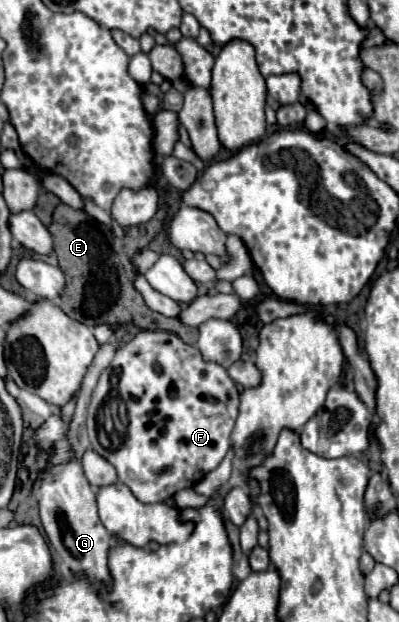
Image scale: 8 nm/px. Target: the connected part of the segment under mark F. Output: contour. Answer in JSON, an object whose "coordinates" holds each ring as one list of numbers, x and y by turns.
{"coordinates":[[139,331,135,335,135,339,123,343,119,347,119,351,115,353,111,365,101,373,97,387,93,389,91,395,91,403,89,403,89,415,87,415,87,433,89,433,89,441,91,447,105,457,115,469,117,469,117,477,123,485,127,485,131,489,131,493,141,501,141,503,161,503,161,501,169,501,177,491,181,489,189,489,195,483,201,481,201,477,205,477,209,471,213,471,225,457,227,449,229,449,229,441,231,441,231,431,235,427,235,419,239,413,239,391,235,381,229,377,227,369,215,361,205,361,201,351,195,345,187,345,179,335,169,333,169,331]]}

